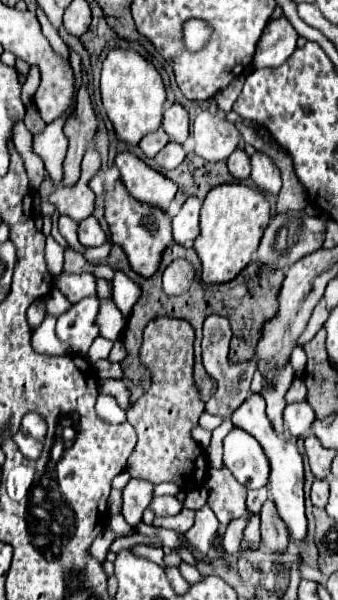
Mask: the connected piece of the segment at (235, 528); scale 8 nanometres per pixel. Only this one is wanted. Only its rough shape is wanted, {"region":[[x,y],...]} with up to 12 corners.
{"region":[[231,521],[223,535],[227,553],[239,551],[245,521]]}

